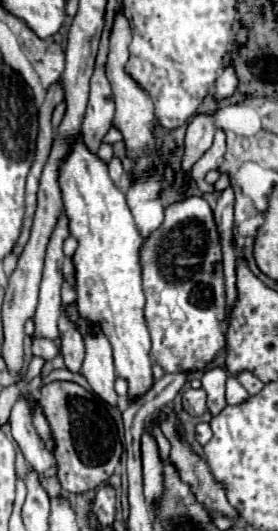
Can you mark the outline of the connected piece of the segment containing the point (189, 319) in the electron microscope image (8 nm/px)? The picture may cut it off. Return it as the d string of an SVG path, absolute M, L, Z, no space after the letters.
M184 197L164 209L162 225L152 231L140 247L142 281L146 293L146 323L152 335L152 357L164 369L164 373L198 373L204 371L226 345L218 323L226 317L220 313L224 293L220 291L220 233L208 201L202 197Z

